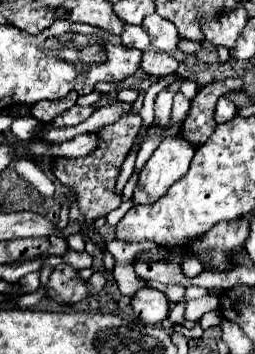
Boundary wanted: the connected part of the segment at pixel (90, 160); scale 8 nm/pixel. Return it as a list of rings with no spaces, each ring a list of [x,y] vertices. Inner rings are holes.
[[[125,114],[125,116],[121,116],[119,122],[99,130],[101,142],[99,142],[99,148],[91,156],[77,158],[77,160],[69,160],[69,158],[55,160],[53,174],[57,180],[61,180],[65,186],[69,186],[69,192],[75,196],[79,210],[85,218],[85,224],[91,226],[101,216],[107,216],[109,212],[119,208],[123,194],[117,194],[115,184],[117,184],[117,178],[121,174],[121,164],[127,158],[127,154],[135,142],[139,126],[141,126],[139,114]]]

